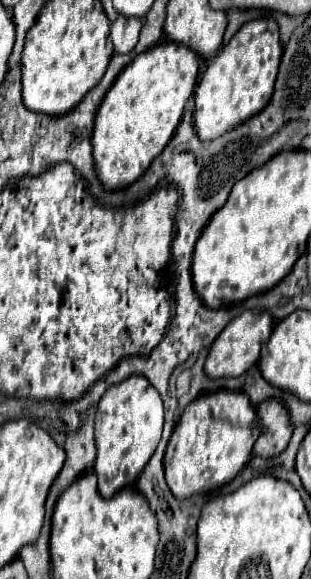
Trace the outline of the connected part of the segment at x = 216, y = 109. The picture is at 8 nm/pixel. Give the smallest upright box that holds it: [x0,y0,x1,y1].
[195,19,281,141]

